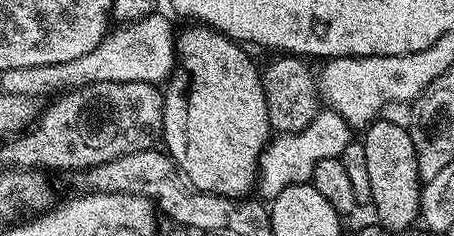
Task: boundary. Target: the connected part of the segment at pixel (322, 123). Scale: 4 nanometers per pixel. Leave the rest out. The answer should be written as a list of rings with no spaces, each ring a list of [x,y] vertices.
[[[327,107],[320,111],[311,123],[296,133],[280,133],[264,149],[259,157],[257,193],[260,198],[273,199],[285,191],[285,187],[308,184],[313,175],[313,167],[321,159],[342,158],[345,147],[353,139],[352,126],[340,113]]]

